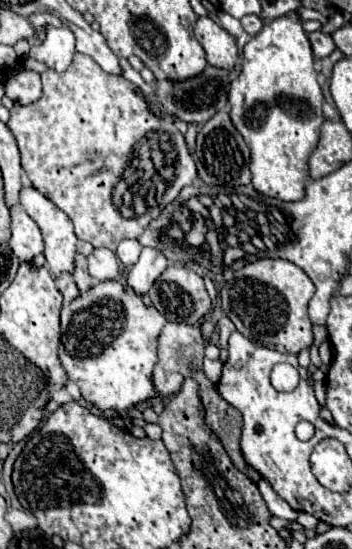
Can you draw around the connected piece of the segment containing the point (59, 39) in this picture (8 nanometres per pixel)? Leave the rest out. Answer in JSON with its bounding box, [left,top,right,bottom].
[30,24,74,72]

